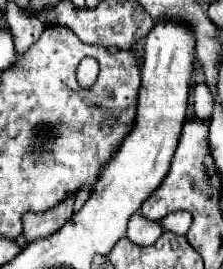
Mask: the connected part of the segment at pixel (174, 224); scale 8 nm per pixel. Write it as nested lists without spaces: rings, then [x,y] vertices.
[[[173,212],[165,220],[161,220],[163,230],[171,230],[175,234],[187,234],[191,226],[191,214],[189,212]]]

